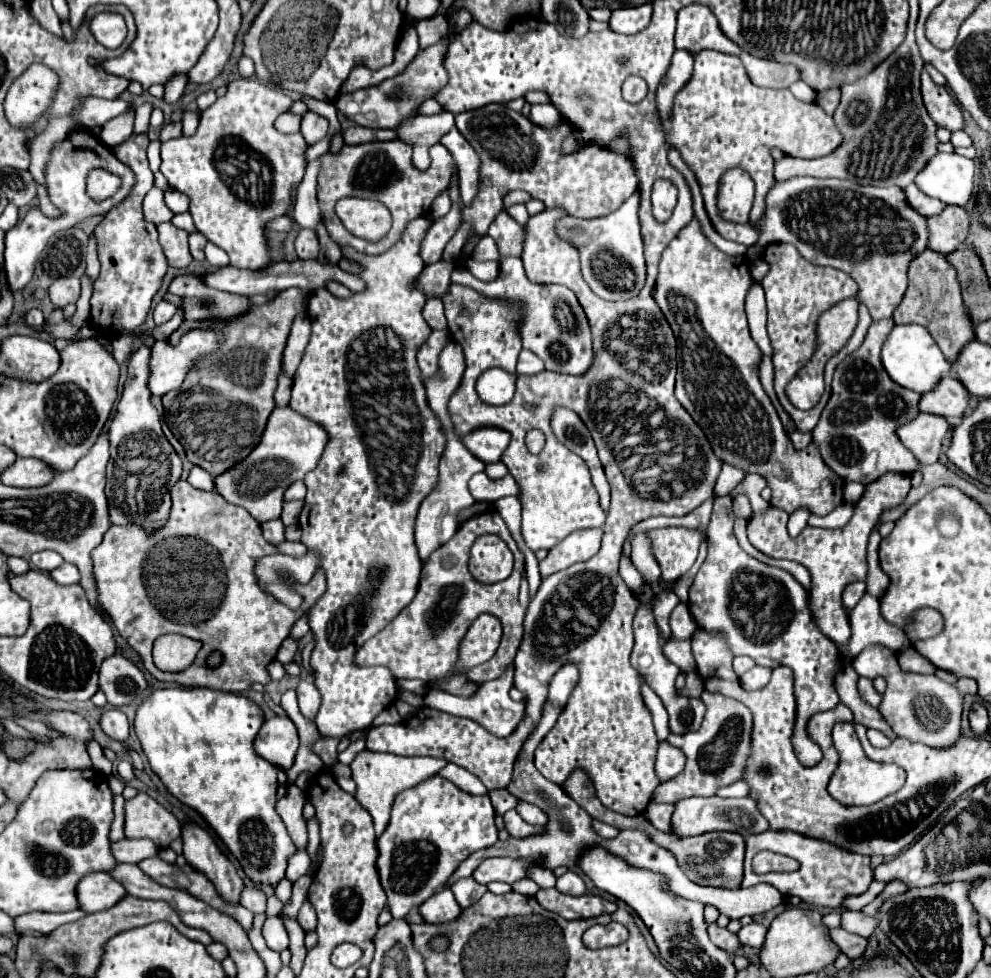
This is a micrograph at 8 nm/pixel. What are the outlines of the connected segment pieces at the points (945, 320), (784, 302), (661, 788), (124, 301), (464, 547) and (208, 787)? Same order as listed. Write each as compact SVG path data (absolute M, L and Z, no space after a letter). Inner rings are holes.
M930 249L920 253L910 263L908 289L904 293L902 303L896 307L892 319L894 323L918 323L926 327L928 333L934 337L936 345L948 357L948 361L952 361L960 353L962 345L974 339L970 317L966 311L962 311L962 295L960 295L960 285L956 281L956 273L946 263L946 257L942 253L934 253ZM962 329L964 329L964 337L962 337Z
M774 243L768 245L764 251L764 261L770 265L768 275L762 279L762 287L766 291L766 305L768 305L768 337L772 341L772 363L774 363L774 391L778 395L778 401L782 403L782 407L786 409L786 413L794 419L796 429L802 433L810 433L814 429L814 425L818 423L820 411L824 409L828 397L830 397L830 381L832 381L832 373L836 369L836 365L854 349L858 349L858 345L862 343L872 317L866 309L866 305L860 305L858 309L858 325L852 333L852 337L848 339L848 343L834 355L830 357L830 361L826 363L824 369L824 383L826 383L826 391L822 395L822 399L818 401L816 407L808 409L808 411L800 411L796 409L784 395L784 387L786 383L796 375L796 371L808 361L808 357L814 351L814 339L816 339L816 319L820 317L820 313L824 313L826 309L830 309L834 303L838 303L840 299L846 299L850 295L856 293L856 283L842 271L836 271L832 267L816 267L810 265L794 245L790 243Z
M702 693L702 701L706 705L706 715L702 727L694 733L684 735L668 735L668 743L682 749L686 755L686 767L680 775L666 781L666 785L658 785L652 801L658 803L674 803L682 797L712 797L718 787L730 785L742 779L742 765L746 763L746 755L750 751L750 729L752 729L752 713L736 699Z
M132 133L124 143L110 147L118 159L122 159L126 165L134 169L138 177L138 185L134 187L134 193L130 193L128 201L118 205L118 209L106 213L106 217L94 229L94 237L98 245L96 249L98 249L98 259L102 269L98 281L94 283L94 293L90 299L92 305L90 323L98 327L96 333L108 333L108 337L118 333L120 327L136 329L144 323L150 301L158 291L162 277L168 269L166 257L158 243L156 227L144 219L144 211L142 211L142 201L146 193L152 189L152 181L154 181L146 159L148 143L150 143L148 133Z
M488 509L484 513L474 515L472 519L464 521L456 535L436 549L430 559L422 565L420 585L416 591L416 597L408 607L404 607L398 617L386 625L378 635L368 639L356 653L358 665L382 665L392 671L396 679L420 679L420 681L434 681L448 677L456 665L458 659L458 645L462 637L466 635L470 623L480 613L492 613L502 621L502 643L496 651L496 655L470 669L468 677L482 685L484 681L496 679L508 663L514 661L514 653L522 641L522 621L528 607L528 583L524 577L524 555L518 551L510 531L506 529L506 523L498 515L496 509ZM494 533L500 539L508 543L508 547L514 553L514 565L512 575L500 583L484 585L476 581L468 571L468 553L476 537Z
M160 689L146 697L144 705L136 713L134 727L152 771L158 773L166 789L178 801L202 815L210 829L222 839L226 849L238 859L254 885L276 887L278 881L284 879L288 859L296 853L296 845L292 843L284 821L274 811L276 801L286 793L288 777L280 767L256 755L254 749L262 723L264 715L260 707L246 697L214 689Z

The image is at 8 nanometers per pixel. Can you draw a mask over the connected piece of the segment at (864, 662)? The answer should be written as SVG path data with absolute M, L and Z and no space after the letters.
M879 644L863 649L852 661L852 666L861 677L884 677L888 687L882 695L880 713L898 737L922 743L932 749L950 749L960 739L962 723L962 695L954 685L940 681L936 675L904 673L898 667L897 654Z

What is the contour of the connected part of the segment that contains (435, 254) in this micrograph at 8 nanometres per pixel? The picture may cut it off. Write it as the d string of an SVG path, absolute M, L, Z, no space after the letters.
M454 199L450 213L440 219L434 219L428 231L424 233L424 239L420 243L420 257L424 259L426 265L440 261L444 245L448 243L448 239L454 235L458 227L458 209L460 209L460 203Z

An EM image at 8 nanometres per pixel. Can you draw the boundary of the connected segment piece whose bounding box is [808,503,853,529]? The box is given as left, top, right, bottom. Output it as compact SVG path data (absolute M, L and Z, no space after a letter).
M842 503L840 507L836 507L832 513L826 516L811 515L808 519L810 527L820 527L827 529L842 528L853 515L853 505L850 503Z

